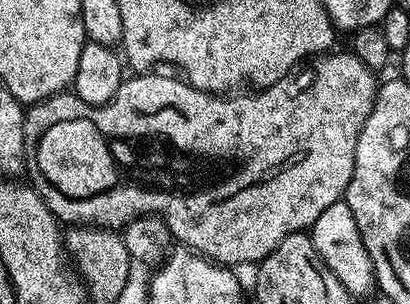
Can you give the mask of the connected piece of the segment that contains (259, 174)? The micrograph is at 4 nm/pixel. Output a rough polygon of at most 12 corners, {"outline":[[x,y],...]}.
{"outline":[[351,50],[253,96],[136,74],[88,116],[248,156],[176,200],[30,186],[61,225],[159,216],[255,265],[344,199],[378,80]]}

